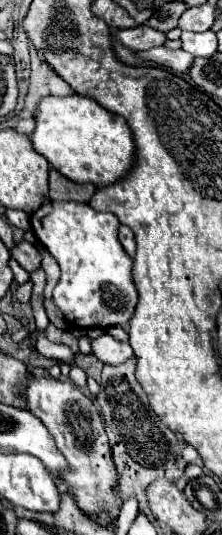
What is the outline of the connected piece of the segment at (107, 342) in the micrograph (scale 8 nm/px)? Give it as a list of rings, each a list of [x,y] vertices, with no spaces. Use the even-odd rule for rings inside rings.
[[[101,334],[99,338],[91,340],[91,346],[93,346],[93,354],[103,364],[121,364],[133,356],[133,348],[125,342],[115,340],[111,334]]]

